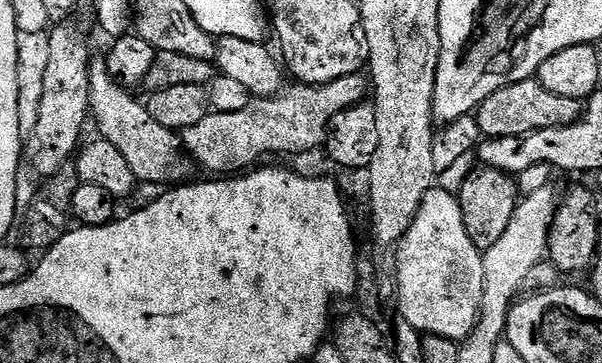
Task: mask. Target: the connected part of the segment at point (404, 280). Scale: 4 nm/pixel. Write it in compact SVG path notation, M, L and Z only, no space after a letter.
M442 189L430 191L421 205L418 217L413 221L409 233L397 248L395 260L395 282L397 284L398 314L413 329L423 335L449 337L456 341L468 339L479 324L479 314L483 304L483 252L477 249L465 231L461 205L454 194Z

